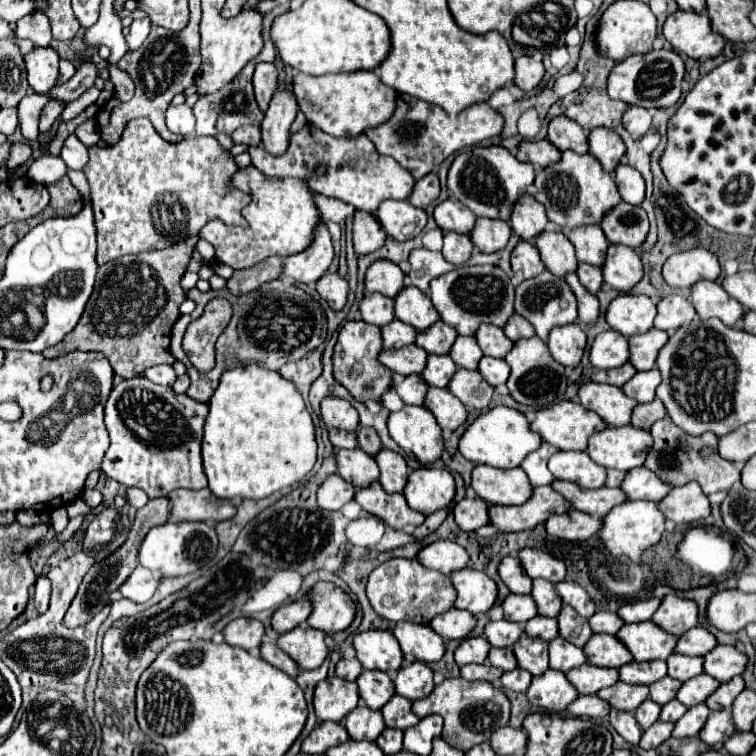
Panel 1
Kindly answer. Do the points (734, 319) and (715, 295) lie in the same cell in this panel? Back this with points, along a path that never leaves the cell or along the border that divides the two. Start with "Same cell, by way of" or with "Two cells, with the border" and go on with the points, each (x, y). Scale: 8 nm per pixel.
Same cell, by way of (718, 311)

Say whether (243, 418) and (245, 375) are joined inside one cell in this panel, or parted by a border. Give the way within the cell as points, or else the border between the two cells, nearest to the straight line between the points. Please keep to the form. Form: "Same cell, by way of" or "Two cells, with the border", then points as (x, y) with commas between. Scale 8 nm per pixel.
Same cell, by way of (246, 397)

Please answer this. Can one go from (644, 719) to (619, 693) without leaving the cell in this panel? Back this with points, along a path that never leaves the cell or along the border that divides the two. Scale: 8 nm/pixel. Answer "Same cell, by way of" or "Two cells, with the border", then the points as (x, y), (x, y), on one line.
Two cells, with the border (634, 713), (636, 711), (636, 708), (639, 708), (640, 704), (643, 704), (649, 697)

